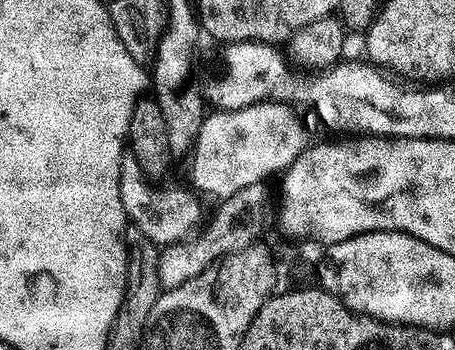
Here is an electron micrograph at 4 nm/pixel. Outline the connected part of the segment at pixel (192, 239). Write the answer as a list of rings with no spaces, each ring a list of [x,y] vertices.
[[[263,183],[247,186],[233,196],[220,200],[219,209],[213,210],[212,213],[210,210],[209,220],[198,232],[172,245],[162,246],[159,249],[159,261],[155,267],[160,286],[168,290],[188,283],[220,258],[227,257],[230,253],[235,253],[252,244],[263,229],[263,213],[259,210],[259,204],[267,193],[266,187],[267,185]]]

